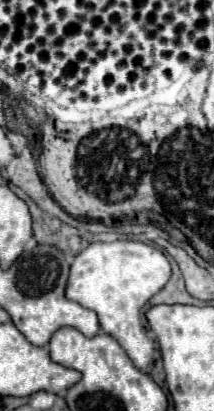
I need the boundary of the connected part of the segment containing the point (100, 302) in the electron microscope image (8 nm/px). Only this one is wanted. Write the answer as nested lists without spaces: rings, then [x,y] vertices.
[[[135,240],[95,242],[75,256],[69,270],[65,296],[93,310],[99,318],[101,330],[113,336],[133,364],[145,372],[153,364],[155,348],[141,324],[141,308],[167,284],[169,278],[171,266],[163,252],[155,246]]]

